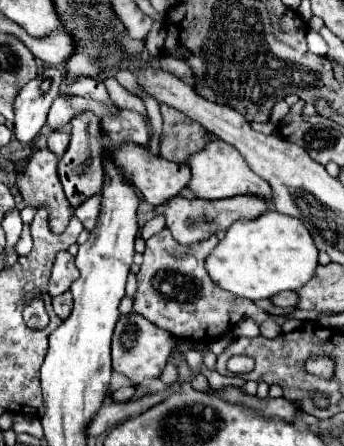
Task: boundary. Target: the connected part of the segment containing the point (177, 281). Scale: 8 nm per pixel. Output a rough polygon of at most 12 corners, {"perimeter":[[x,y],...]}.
{"perimeter":[[216,235],[146,241],[134,311],[190,343],[268,315],[220,291],[204,257]]}

